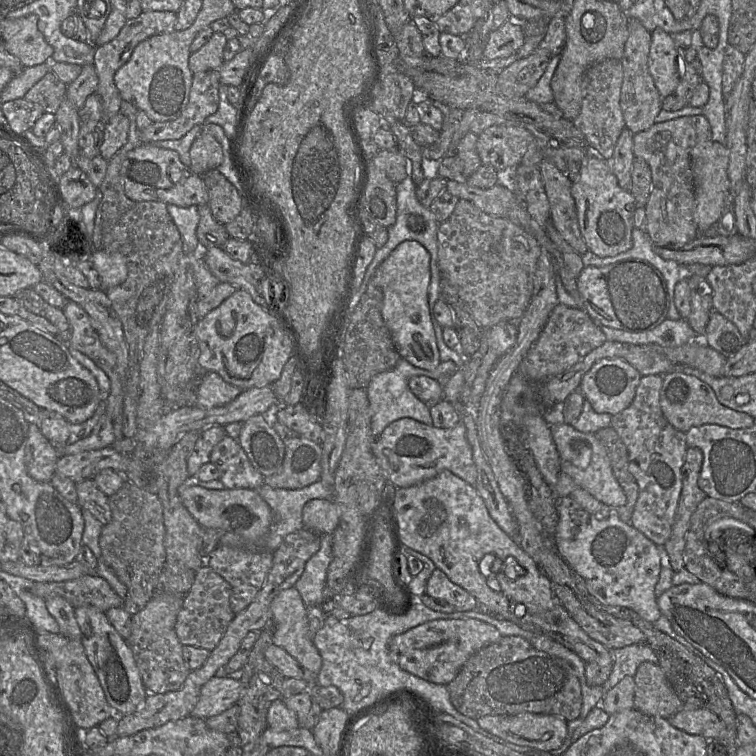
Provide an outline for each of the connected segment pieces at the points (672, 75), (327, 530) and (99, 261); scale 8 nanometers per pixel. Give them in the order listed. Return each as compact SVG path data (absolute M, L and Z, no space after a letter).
M661 28L651 32L648 69L661 98L673 93L678 86L679 70L676 68L678 50L680 49L671 34Z
M312 499L303 508L304 527L320 535L333 534L341 517L341 509L334 500Z
M92 250L89 258L100 277L101 290L107 291L126 280L128 268L126 259L121 253Z

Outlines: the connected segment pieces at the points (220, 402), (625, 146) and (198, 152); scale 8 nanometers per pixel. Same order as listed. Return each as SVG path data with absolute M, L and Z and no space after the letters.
M209 372L201 377L197 390L196 406L211 409L226 405L244 390L226 382L218 373Z
M625 128L615 146L610 160L612 171L618 180L618 184L624 190L631 187L632 167L635 158L633 152L633 134Z
M201 132L196 136L189 153L190 169L198 175L216 169L223 161L221 144L207 132Z

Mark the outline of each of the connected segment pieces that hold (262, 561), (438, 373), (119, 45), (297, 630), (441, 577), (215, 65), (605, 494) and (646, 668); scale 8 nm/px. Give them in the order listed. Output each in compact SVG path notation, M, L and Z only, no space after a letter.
M218 545L206 558L204 565L210 566L231 586L230 607L234 614L245 609L262 588L273 563L274 551L250 552L243 548Z
M405 359L397 362L391 370L375 375L368 386L368 399L371 409L371 431L374 438L378 437L383 430L392 422L401 418L411 418L431 426L432 418L430 406L421 401L409 388L409 379L413 376L426 376L432 379L450 377L459 367L453 361L441 362L433 371L418 368Z
M142 11L141 14L130 20L126 20L124 26L119 31L118 35L112 39L110 42L101 45L95 46L95 55L94 55L94 67L96 74L98 76L98 85L96 93L100 97L101 104L102 104L102 123L103 123L103 133L104 133L104 125L112 118L115 114L120 112L120 105L121 105L121 96L119 94L118 89L114 83L114 75L116 71L125 64L135 47L143 40L157 34L162 33L171 33L175 31L175 23L176 23L176 13L170 11Z
M293 586L282 590L272 600L270 604L272 644L283 648L302 667L305 678L312 683L316 683L316 677L322 666L322 658L312 641L309 631L310 610L301 599L299 592Z
M436 568L426 584L426 594L442 599L453 605L456 611L469 611L479 608L477 599L459 585L453 583L447 575Z
M214 32L207 43L190 54L188 66L191 72L194 74L219 69L224 63L223 52L226 43L227 39L223 32Z
M558 419L550 422L552 437L560 457L561 473L569 475L582 489L609 506L623 506L626 496L615 479L610 459L602 443L591 433L583 433Z
M642 663L634 678L634 709L649 716L669 719L683 704L658 664Z

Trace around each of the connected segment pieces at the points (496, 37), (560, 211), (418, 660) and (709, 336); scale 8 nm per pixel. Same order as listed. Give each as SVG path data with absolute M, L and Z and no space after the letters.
M510 18L488 35L483 50L483 58L486 62L508 57L517 53L523 46L524 41L525 35L522 24Z
M547 158L542 160L539 169L550 203L550 221L580 255L585 254L589 249L579 226L576 204L571 193L572 180Z
M438 619L393 636L388 651L393 662L403 670L426 681L448 685L474 653L501 637L497 628L477 619Z
M717 311L710 313L703 341L725 358L734 356L746 343L735 324Z

